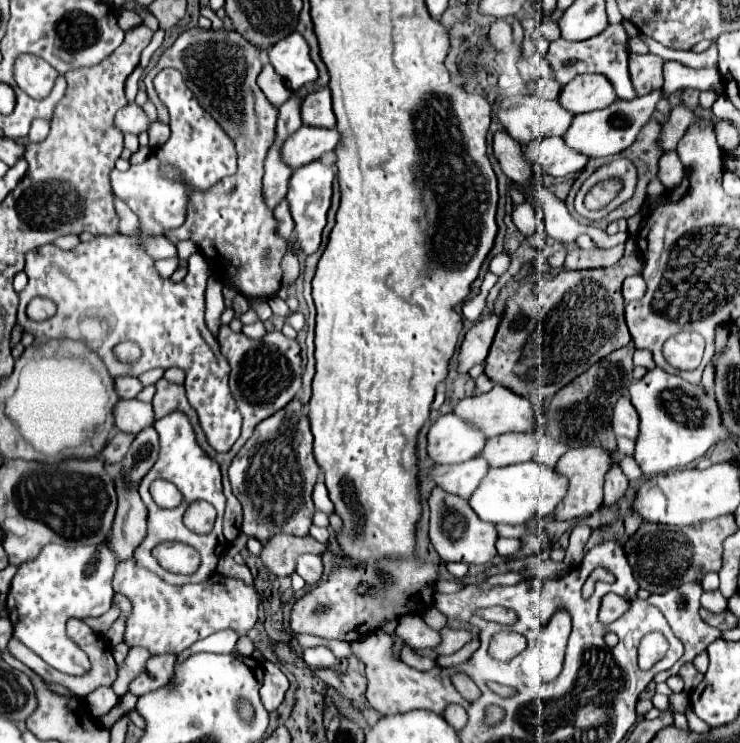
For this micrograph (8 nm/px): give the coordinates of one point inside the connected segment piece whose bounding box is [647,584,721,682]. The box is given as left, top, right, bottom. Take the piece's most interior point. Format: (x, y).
(680, 607)

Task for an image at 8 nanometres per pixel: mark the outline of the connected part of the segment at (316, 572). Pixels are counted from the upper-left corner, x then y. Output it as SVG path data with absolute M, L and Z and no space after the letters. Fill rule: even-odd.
M305 554L299 558L297 562L297 574L309 584L317 584L323 576L323 562L321 562L321 556L315 556L315 554Z

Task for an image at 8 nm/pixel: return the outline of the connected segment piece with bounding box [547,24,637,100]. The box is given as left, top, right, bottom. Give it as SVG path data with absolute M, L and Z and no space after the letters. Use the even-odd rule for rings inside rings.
M613 24L613 26L607 26L601 34L585 40L585 42L569 42L569 40L563 40L563 38L557 38L551 42L549 50L547 50L547 60L551 64L551 70L553 70L553 78L565 86L571 78L575 78L577 74L603 74L615 88L617 92L617 98L621 100L633 100L637 98L635 94L635 88L631 84L631 78L629 78L629 70L627 70L627 56L629 56L629 48L627 48L627 34L623 30L621 24ZM567 60L575 60L573 66L565 66Z

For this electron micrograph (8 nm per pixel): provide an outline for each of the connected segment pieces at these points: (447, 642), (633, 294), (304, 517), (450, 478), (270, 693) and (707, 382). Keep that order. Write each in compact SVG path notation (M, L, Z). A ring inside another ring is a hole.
M443 628L441 630L441 636L443 636L443 642L435 648L437 654L453 654L457 652L459 648L463 648L467 642L471 642L475 636L473 632L465 632L465 630L451 630L451 628Z
M639 274L629 276L623 282L623 298L625 298L625 302L639 300L639 298L643 298L643 294L645 294L645 282L643 282L643 278Z
M295 398L293 402L289 402L285 410L279 410L277 414L263 420L231 462L229 480L233 486L233 494L239 498L243 506L243 532L247 536L257 538L261 544L265 544L273 534L279 532L287 532L293 536L307 536L315 514L311 492L319 474L321 468L313 456L313 434L309 430L309 420L303 412L303 404Z
M477 456L469 462L461 462L453 466L433 466L429 478L437 488L461 498L469 498L469 494L473 494L477 482L481 482L487 470L489 464L481 456Z
M265 662L265 682L261 686L261 702L263 706L273 712L281 702L285 692L289 690L289 680L281 672L281 668L273 662Z
M713 362L705 368L705 374L703 374L703 382L701 382L701 386L703 386L703 390L707 392L707 394L714 393L714 379L715 379L715 370L713 370Z

